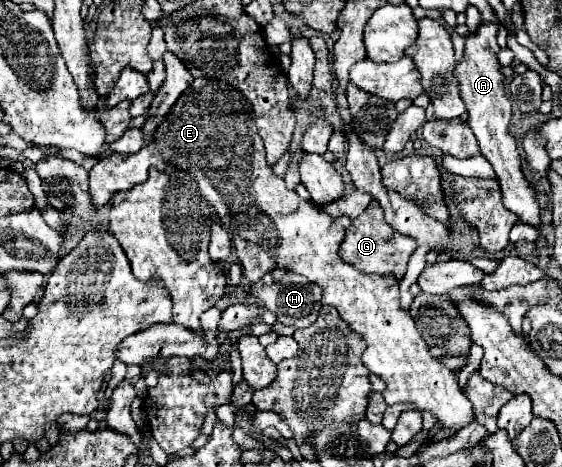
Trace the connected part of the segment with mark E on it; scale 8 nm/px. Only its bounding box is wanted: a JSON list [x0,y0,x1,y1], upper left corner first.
[90,79,474,431]

